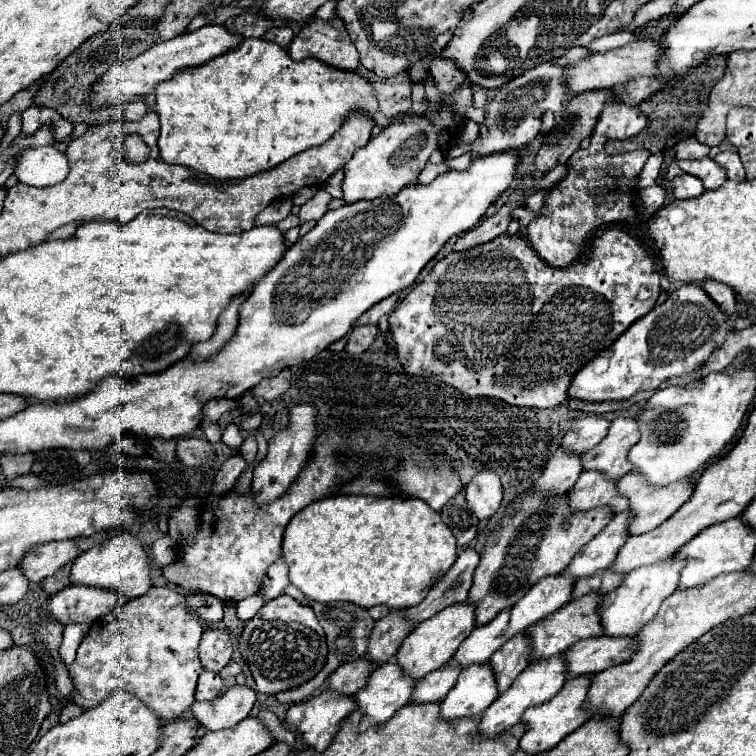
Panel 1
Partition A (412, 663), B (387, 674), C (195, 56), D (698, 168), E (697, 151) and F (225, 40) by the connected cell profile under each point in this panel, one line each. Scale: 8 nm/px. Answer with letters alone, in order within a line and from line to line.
A
B
C F
D
E

